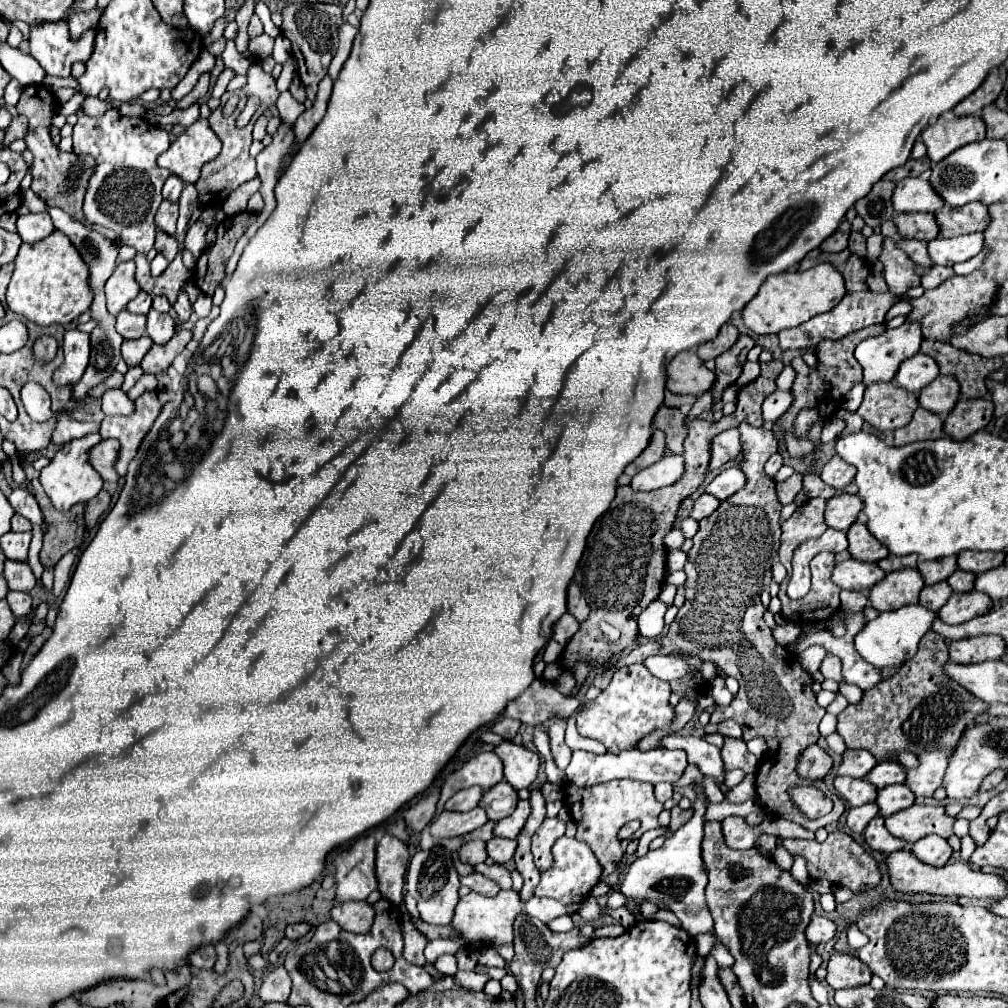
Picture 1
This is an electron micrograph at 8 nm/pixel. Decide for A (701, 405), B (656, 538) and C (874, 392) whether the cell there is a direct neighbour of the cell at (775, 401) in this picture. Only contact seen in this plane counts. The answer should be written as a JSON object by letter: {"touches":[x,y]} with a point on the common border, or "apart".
{"A":"apart","B":{"touches":[762,403]},"C":"apart"}

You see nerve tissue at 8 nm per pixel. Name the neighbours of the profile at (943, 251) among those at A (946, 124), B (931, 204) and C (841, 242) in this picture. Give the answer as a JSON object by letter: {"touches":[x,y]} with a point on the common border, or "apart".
{"A":"apart","B":"apart","C":"apart"}

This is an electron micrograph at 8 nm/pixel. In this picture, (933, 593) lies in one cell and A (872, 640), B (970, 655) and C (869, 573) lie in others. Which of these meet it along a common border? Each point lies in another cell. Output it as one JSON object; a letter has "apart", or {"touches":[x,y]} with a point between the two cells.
{"A":{"touches":[927,608]},"B":"apart","C":"apart"}

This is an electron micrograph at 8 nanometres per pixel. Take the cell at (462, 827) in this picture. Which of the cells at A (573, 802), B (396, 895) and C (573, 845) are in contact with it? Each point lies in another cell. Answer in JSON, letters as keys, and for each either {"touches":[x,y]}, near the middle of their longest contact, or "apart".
{"A":"apart","B":"apart","C":"apart"}

